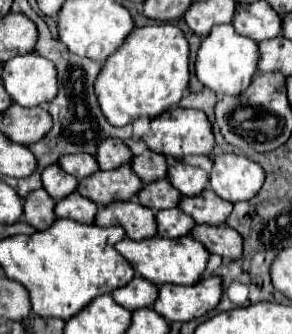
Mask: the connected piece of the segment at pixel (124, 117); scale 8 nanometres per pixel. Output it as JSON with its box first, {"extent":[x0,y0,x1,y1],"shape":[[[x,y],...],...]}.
{"extent":[96,23,190,127],"shape":[[[170,23],[136,27],[130,39],[110,55],[96,79],[102,113],[114,127],[124,127],[140,117],[158,117],[178,105],[190,89],[190,47],[184,33]]]}

